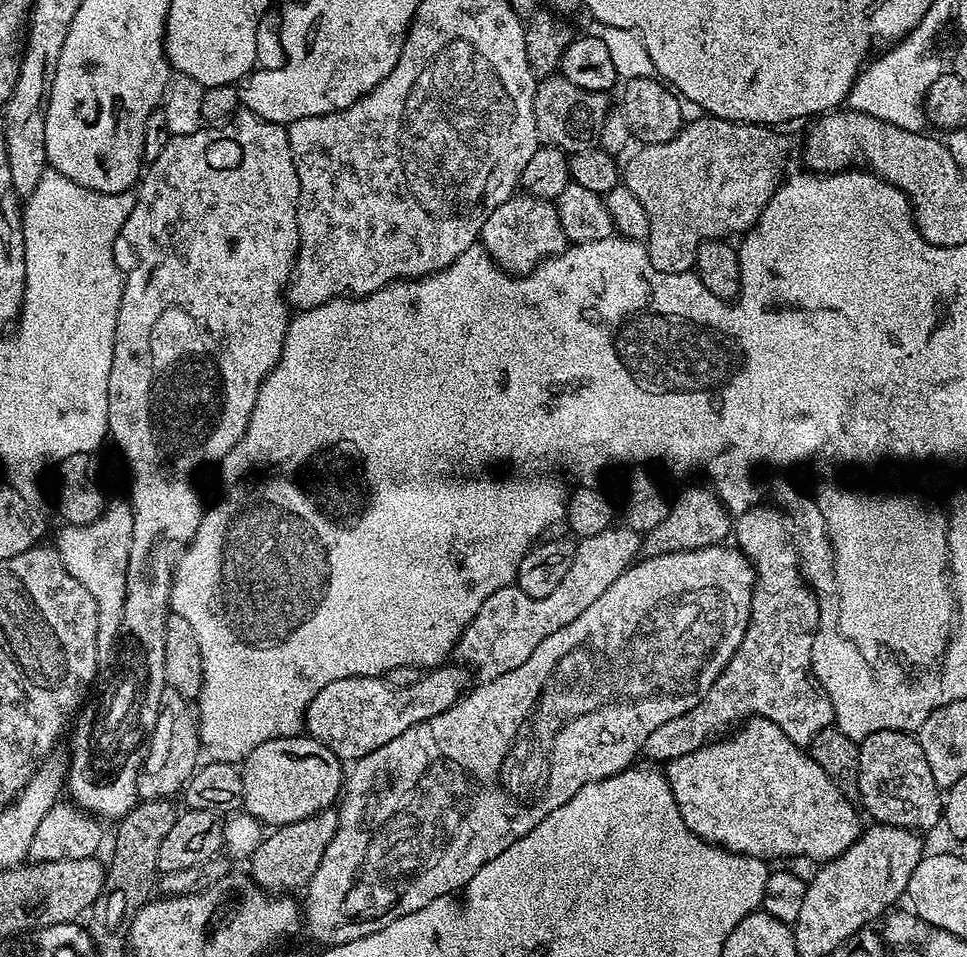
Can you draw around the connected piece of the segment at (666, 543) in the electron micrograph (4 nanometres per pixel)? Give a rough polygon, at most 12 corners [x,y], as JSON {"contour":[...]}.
{"contour":[[682,492],[641,539],[644,556],[715,547],[731,535],[716,492]]}

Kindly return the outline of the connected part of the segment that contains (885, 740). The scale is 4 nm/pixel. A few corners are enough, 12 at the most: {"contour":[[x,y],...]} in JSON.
{"contour":[[911,732],[860,746],[858,800],[882,824],[942,820],[942,789]]}

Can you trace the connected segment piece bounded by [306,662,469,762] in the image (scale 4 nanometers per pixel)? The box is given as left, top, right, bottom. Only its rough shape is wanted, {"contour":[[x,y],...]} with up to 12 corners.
{"contour":[[448,662],[414,686],[351,676],[318,690],[307,735],[360,760],[469,687]]}

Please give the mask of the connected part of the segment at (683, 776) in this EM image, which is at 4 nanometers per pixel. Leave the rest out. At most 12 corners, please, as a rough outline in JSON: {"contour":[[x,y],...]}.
{"contour":[[765,716],[667,761],[688,829],[831,862],[857,805]]}

